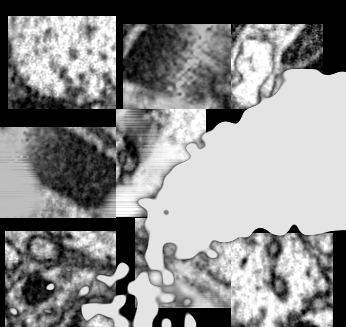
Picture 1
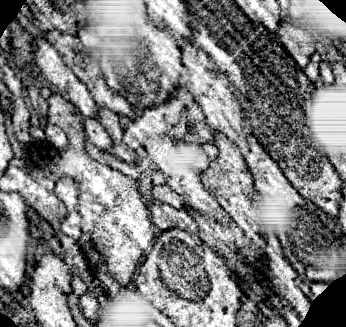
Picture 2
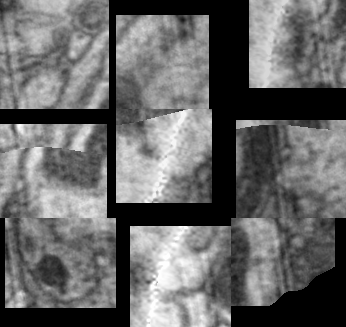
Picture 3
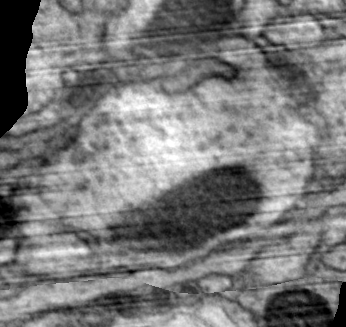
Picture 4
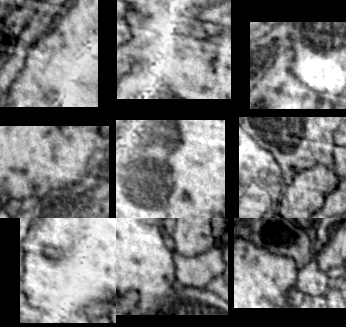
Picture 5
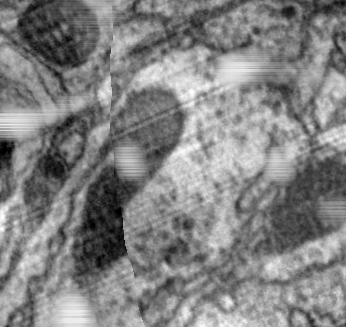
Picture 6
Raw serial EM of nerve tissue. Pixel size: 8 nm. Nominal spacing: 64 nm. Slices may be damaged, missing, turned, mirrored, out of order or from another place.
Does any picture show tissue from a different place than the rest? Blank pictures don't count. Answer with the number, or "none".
2

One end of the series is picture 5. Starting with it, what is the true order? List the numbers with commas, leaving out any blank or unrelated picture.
5, 3, 1, 4, 6

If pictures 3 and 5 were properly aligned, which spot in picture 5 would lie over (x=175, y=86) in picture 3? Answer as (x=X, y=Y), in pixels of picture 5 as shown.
(x=88, y=96)

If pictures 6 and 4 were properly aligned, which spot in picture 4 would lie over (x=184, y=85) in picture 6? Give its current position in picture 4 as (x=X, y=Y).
(x=268, y=176)

